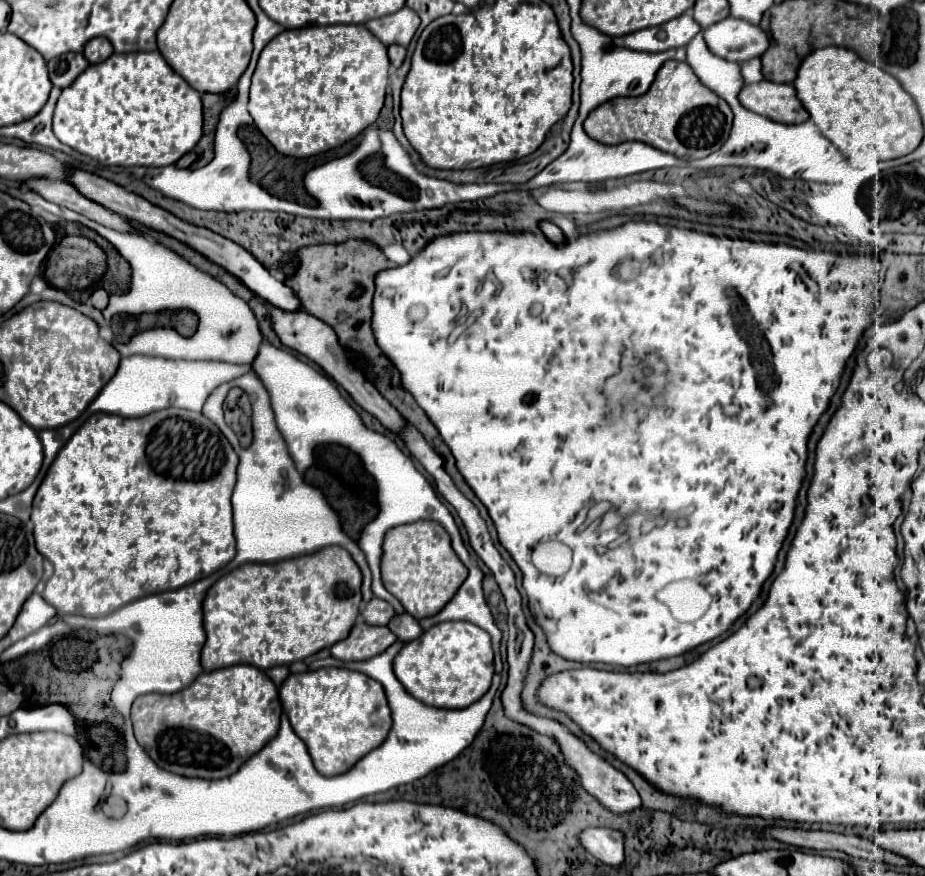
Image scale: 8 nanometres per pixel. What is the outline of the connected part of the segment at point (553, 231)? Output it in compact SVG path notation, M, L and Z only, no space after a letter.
M540 223L540 229L542 229L542 233L550 239L550 241L554 241L554 243L562 243L564 241L564 233L556 227L556 225L552 225L552 223Z

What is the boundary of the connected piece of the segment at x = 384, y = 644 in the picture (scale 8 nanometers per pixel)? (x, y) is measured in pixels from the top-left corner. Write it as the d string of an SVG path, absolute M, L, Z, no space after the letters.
M356 623L350 635L344 641L338 641L330 647L332 655L340 661L364 661L382 653L396 641L394 633L388 627L374 627L368 623Z

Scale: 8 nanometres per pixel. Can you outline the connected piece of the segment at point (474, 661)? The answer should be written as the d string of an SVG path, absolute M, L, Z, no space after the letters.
M444 621L406 643L394 659L394 673L410 695L432 707L464 709L492 685L494 653L484 629L466 621Z

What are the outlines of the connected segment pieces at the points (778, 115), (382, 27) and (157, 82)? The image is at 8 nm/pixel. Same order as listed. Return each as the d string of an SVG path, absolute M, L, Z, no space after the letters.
M762 79L758 83L744 85L738 97L746 109L778 123L804 123L810 119L790 83L772 83Z
M402 7L394 15L386 15L386 17L372 19L372 21L366 23L366 27L384 45L396 43L396 45L402 45L402 47L408 47L408 43L414 37L418 25L420 25L420 17L412 9L408 9L408 7Z
M150 51L150 53L122 53L122 55L120 53L112 53L112 57L108 57L106 61L90 65L68 89L62 91L62 95L60 95L58 103L56 103L56 111L54 111L54 135L58 137L60 143L72 147L74 151L78 151L82 155L88 155L88 157L96 159L98 163L106 163L108 161L108 165L118 165L118 167L134 167L134 165L166 167L166 165L174 165L182 155L192 151L194 145L202 137L202 103L200 103L200 93L194 91L178 73L174 73L158 51Z

